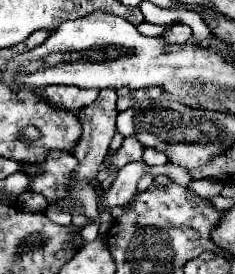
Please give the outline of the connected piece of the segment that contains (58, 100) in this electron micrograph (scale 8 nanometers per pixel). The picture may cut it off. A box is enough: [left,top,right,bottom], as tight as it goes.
[42,85,98,111]

